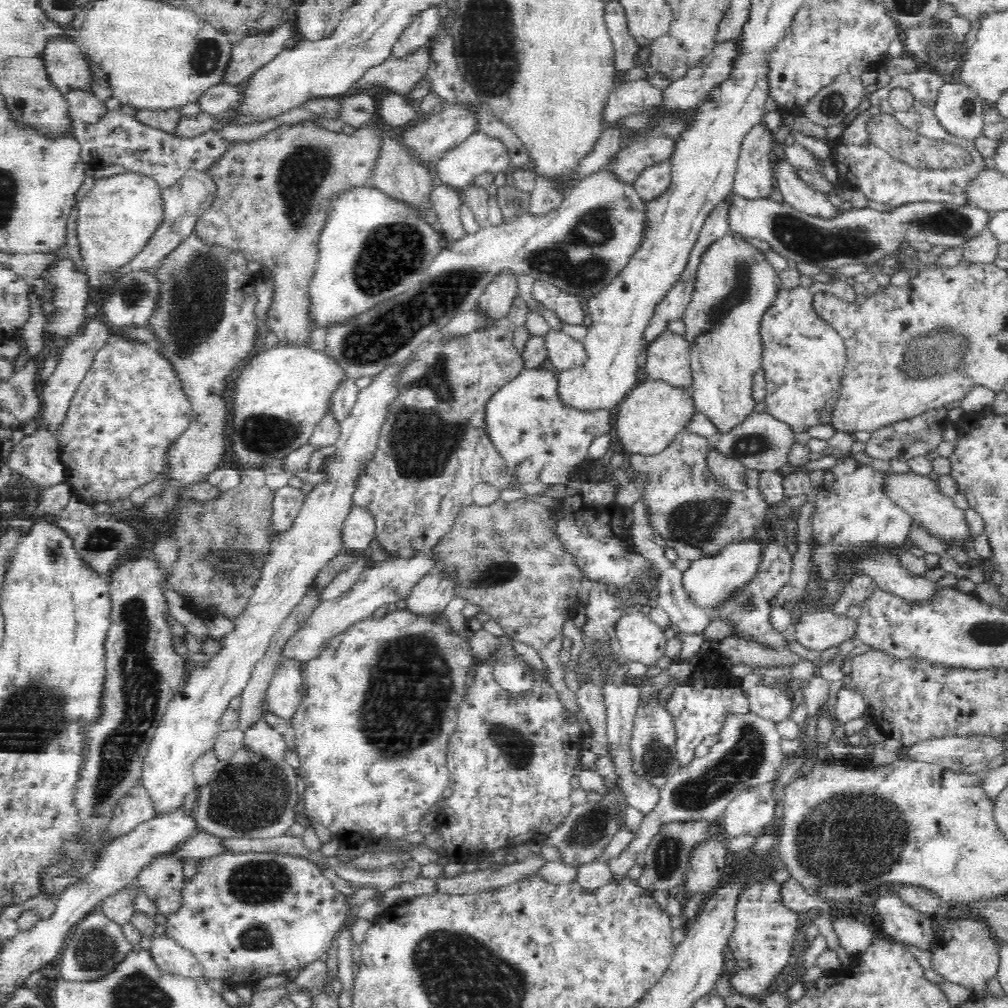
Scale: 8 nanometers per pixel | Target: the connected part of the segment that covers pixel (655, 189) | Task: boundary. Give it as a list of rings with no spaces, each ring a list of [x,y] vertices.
[[[671,163],[654,164],[646,168],[633,183],[644,203],[650,203],[668,190],[671,182]]]

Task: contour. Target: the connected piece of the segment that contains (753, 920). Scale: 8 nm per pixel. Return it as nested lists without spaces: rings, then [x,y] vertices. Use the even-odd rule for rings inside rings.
[[[770,880],[744,887],[738,893],[734,916],[734,926],[727,946],[734,956],[734,961],[744,964],[745,968],[730,977],[730,985],[740,995],[753,997],[766,994],[776,976],[781,974],[786,964],[790,964],[801,945],[799,914],[781,905],[779,884]]]

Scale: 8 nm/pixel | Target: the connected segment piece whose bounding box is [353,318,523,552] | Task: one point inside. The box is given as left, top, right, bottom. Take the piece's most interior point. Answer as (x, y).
(433, 449)

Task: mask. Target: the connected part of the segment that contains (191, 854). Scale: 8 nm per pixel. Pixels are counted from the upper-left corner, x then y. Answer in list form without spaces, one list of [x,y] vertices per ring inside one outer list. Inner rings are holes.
[[[198,828],[191,837],[188,837],[183,843],[180,843],[176,849],[170,854],[171,858],[175,858],[179,864],[186,864],[188,860],[196,862],[196,868],[198,863],[202,863],[204,860],[214,858],[214,856],[220,856],[220,854],[228,854],[228,846],[224,846],[224,840],[222,837],[212,834],[206,831],[206,829]]]

